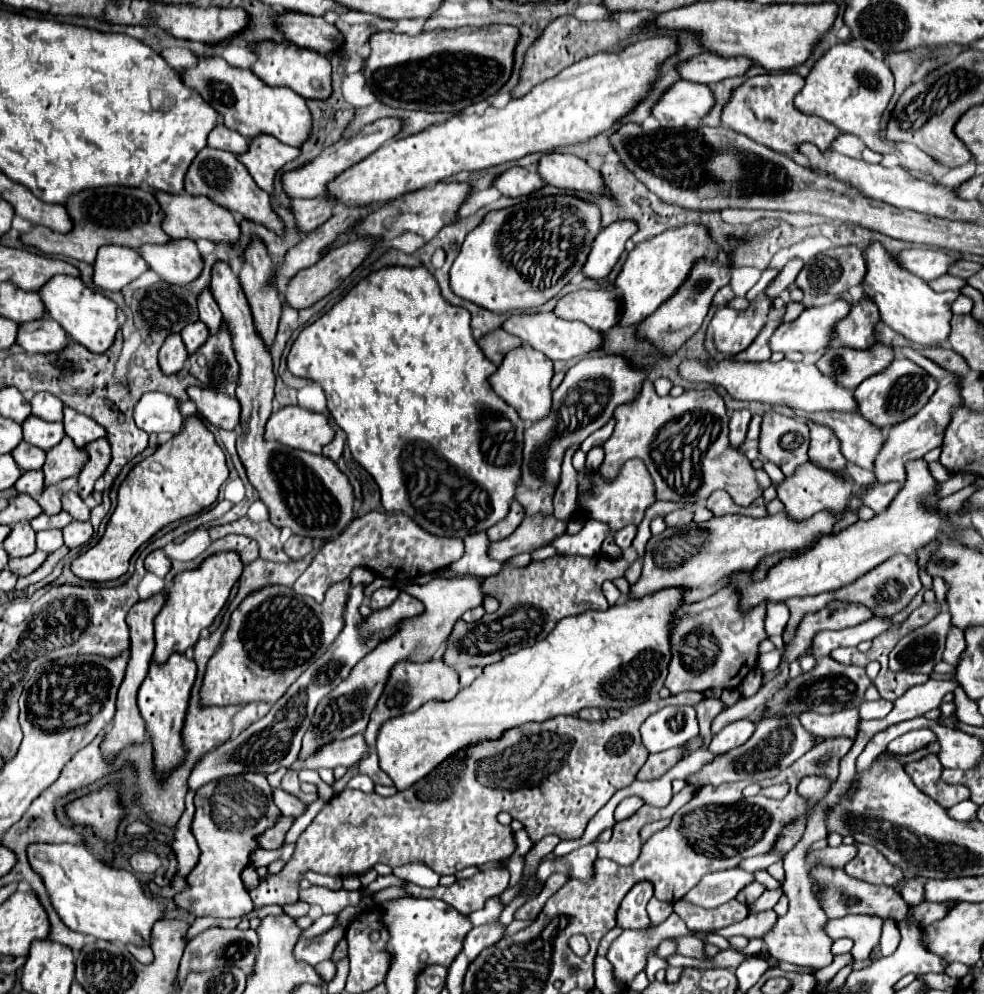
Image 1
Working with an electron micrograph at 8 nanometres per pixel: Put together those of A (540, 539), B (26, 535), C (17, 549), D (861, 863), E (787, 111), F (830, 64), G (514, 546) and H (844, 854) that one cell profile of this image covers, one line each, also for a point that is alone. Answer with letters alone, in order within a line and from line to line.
A G
B C
D
E
F
H

